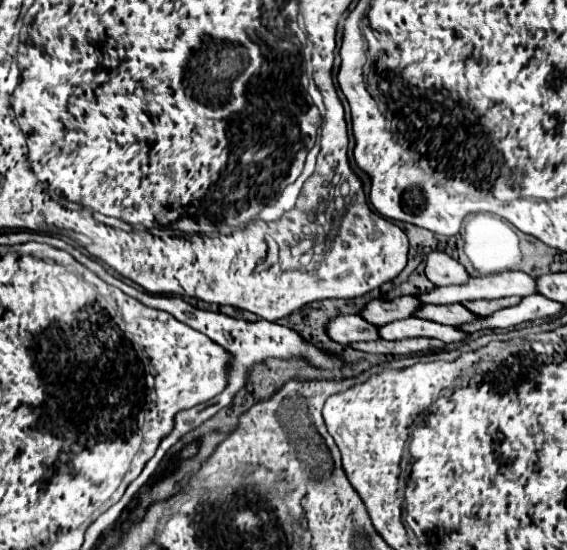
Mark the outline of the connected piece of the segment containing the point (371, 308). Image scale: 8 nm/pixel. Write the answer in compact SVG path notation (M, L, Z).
M401 295L395 299L371 299L361 309L361 317L379 327L395 319L407 319L409 315L413 315L413 309L417 309L419 303L421 301L411 295Z

